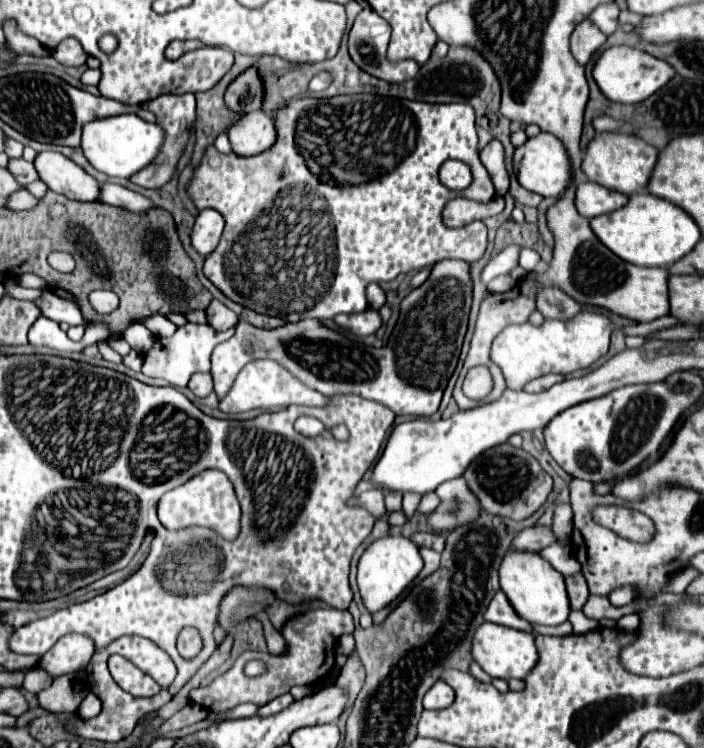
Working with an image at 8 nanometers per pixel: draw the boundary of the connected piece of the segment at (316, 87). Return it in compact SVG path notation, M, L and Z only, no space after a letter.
M320 71L310 81L310 91L324 91L332 83L332 75L328 71Z

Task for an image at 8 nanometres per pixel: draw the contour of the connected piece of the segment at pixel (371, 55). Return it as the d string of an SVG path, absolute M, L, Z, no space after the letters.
M364 7L360 11L360 15L356 17L354 21L354 27L350 31L350 37L348 37L348 51L350 51L350 57L354 59L354 63L370 73L372 77L378 77L378 79L384 79L388 83L402 83L402 81L408 81L412 79L420 65L416 61L404 61L404 63L390 63L386 59L386 47L388 47L388 39L390 39L390 25L380 17L376 15L376 11L372 11L372 7Z

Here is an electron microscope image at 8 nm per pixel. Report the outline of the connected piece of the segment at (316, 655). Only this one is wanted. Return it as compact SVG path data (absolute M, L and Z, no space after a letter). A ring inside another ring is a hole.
M316 609L310 611L302 617L294 617L288 621L282 629L284 639L288 641L288 653L282 657L274 657L270 653L258 653L258 651L244 651L234 667L224 673L222 677L214 679L208 687L200 687L192 691L192 701L206 707L208 711L214 713L224 713L234 709L240 703L256 703L256 705L266 705L268 701L288 693L294 685L312 685L320 681L320 675L328 675L330 669L334 667L334 643L344 635L352 633L354 623L350 611L340 611L340 609ZM252 659L258 659L266 665L266 675L264 677L244 677L244 665Z

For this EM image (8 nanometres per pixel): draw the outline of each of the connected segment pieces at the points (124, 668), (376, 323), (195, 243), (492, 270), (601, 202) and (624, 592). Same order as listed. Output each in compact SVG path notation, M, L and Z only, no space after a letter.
M120 655L110 657L108 667L114 681L133 696L151 697L160 691L160 686L150 675L146 675L144 671Z
M366 309L364 313L358 313L358 315L336 315L334 323L340 329L348 329L350 333L354 333L358 337L372 335L382 325L380 323L380 315L374 309Z
M204 209L198 213L196 223L190 233L190 243L200 255L208 255L216 249L224 229L224 217L214 209Z
M508 245L504 251L500 251L496 257L490 259L490 263L484 267L482 271L482 281L490 283L494 277L512 271L514 267L518 267L518 255L520 255L522 247L512 247Z
M582 181L578 183L578 189L576 189L576 209L586 219L612 213L624 207L626 201L628 201L626 195L600 187L598 183L592 183L592 181Z
M622 587L622 589L616 589L616 591L612 591L610 593L610 603L614 605L614 607L622 607L622 605L628 605L632 599L634 599L634 589L630 589L630 587Z

